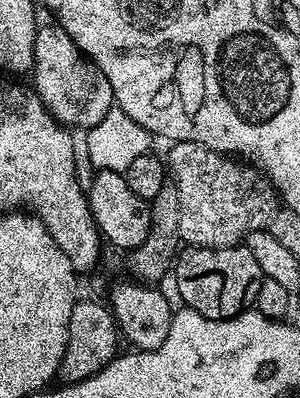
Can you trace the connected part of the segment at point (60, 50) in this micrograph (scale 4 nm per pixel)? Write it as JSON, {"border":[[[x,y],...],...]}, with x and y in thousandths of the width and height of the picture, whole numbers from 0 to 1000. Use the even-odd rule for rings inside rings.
{"border":[[[190,60],[137,63],[110,108],[103,196],[117,239],[210,319],[297,327],[330,314],[380,266],[370,209],[273,138],[237,88]]]}

